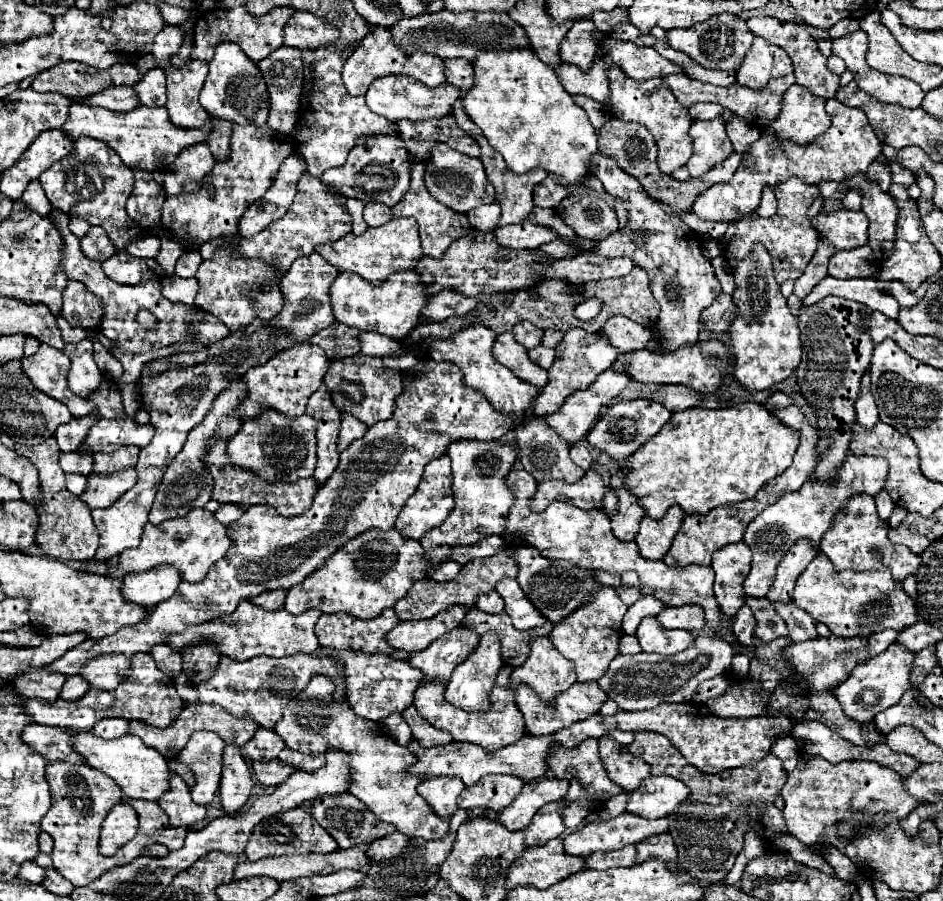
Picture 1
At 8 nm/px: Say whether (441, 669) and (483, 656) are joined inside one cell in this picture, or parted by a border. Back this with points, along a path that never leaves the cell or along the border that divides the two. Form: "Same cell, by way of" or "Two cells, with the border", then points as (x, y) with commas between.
Two cells, with the border (481, 637), (477, 649), (472, 654), (469, 654), (469, 657), (453, 670), (450, 682), (446, 687), (445, 700), (456, 706)

